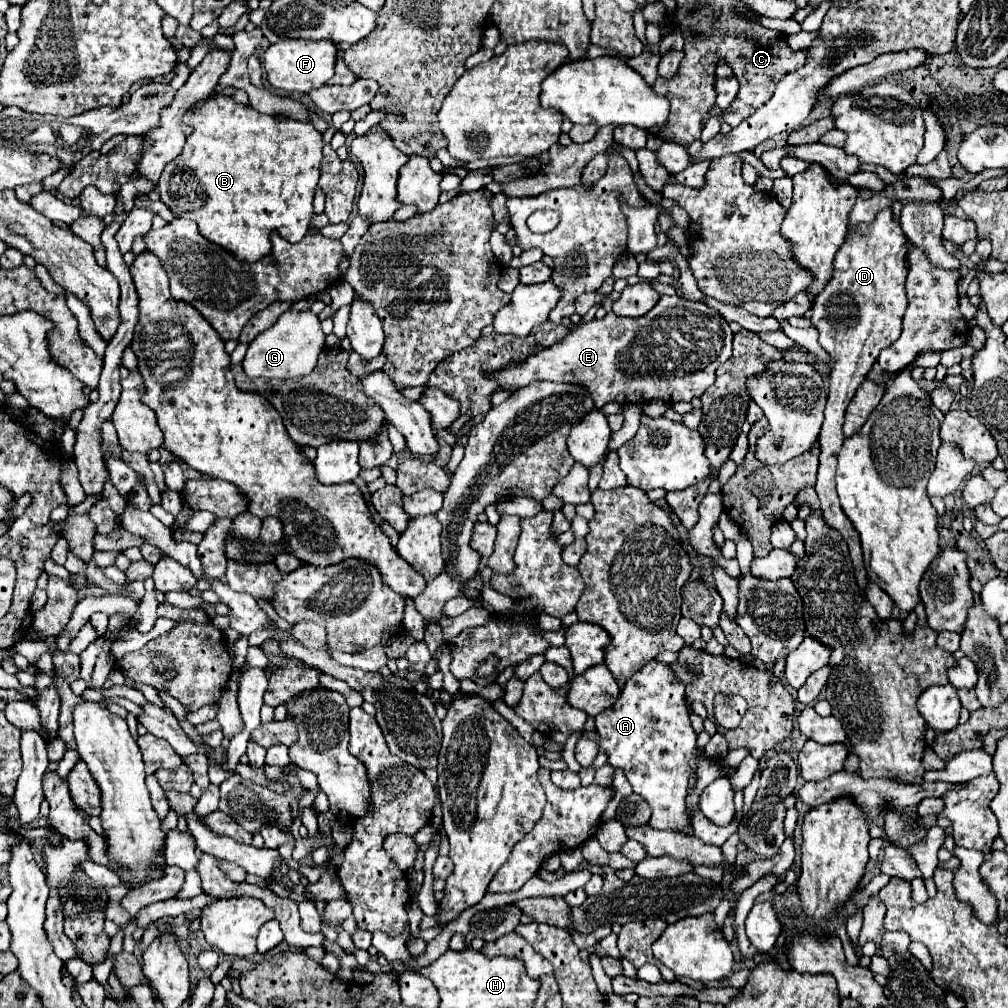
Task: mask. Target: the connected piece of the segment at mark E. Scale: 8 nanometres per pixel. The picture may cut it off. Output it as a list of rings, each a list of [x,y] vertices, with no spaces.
[[[673,295],[673,297],[661,297],[659,303],[653,307],[653,311],[649,311],[639,319],[617,317],[611,311],[603,319],[591,319],[587,323],[581,323],[579,327],[571,329],[567,339],[561,339],[553,347],[541,349],[535,355],[525,357],[519,363],[511,363],[497,373],[489,373],[487,377],[497,381],[499,389],[503,391],[517,391],[535,381],[573,383],[587,391],[587,395],[593,399],[597,409],[601,409],[609,401],[617,401],[619,405],[627,403],[627,391],[629,391],[629,403],[637,403],[637,405],[639,403],[643,405],[643,401],[651,401],[651,399],[661,399],[667,403],[691,401],[693,397],[701,397],[703,391],[709,385],[713,385],[717,367],[731,357],[731,343],[733,343],[733,333],[729,329],[729,323],[715,309]]]

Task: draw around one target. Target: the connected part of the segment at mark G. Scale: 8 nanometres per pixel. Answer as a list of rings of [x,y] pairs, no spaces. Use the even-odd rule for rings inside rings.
[[[285,311],[275,325],[259,333],[247,349],[247,355],[243,359],[245,373],[255,379],[293,379],[303,377],[313,371],[317,365],[319,353],[325,347],[325,333],[321,329],[321,321],[313,311]]]

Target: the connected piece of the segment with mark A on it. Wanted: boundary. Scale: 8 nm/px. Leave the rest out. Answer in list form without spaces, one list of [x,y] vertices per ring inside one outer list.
[[[651,661],[637,671],[627,681],[617,703],[595,717],[595,729],[601,737],[599,747],[609,755],[609,763],[625,769],[633,791],[651,805],[653,815],[649,825],[693,835],[685,797],[689,775],[697,769],[703,751],[695,745],[697,733],[689,721],[685,685],[673,681],[669,665]]]

